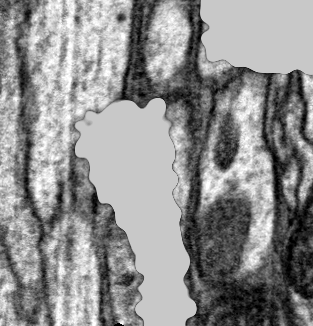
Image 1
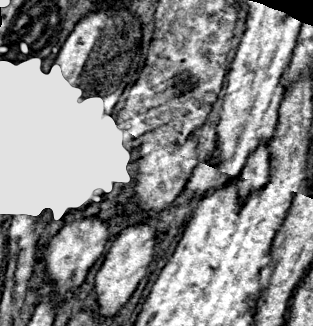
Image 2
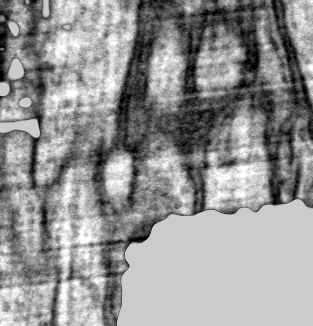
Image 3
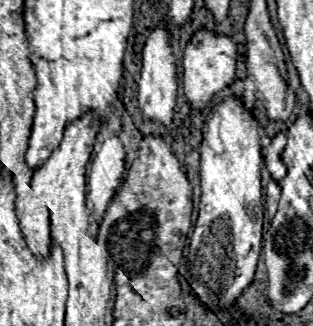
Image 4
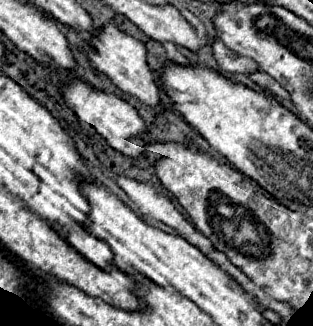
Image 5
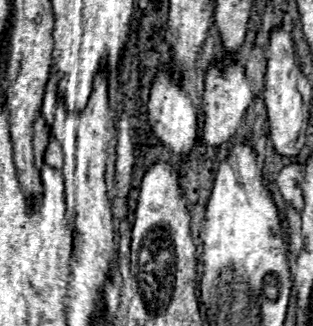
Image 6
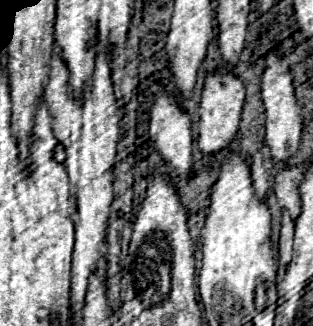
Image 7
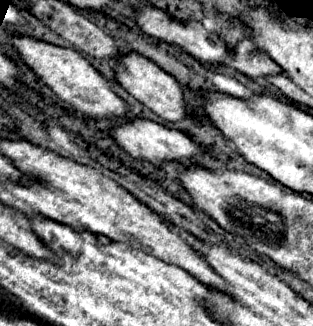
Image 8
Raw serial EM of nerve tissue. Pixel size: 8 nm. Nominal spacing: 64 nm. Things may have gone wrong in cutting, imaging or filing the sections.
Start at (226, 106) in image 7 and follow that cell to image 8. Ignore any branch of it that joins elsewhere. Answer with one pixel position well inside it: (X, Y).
(139, 76)

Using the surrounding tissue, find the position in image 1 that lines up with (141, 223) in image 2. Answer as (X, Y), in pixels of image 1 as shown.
(170, 97)

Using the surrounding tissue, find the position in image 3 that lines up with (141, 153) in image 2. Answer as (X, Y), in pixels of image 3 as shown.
(188, 168)

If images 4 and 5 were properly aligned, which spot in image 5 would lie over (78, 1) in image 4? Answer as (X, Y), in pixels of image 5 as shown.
(2, 137)

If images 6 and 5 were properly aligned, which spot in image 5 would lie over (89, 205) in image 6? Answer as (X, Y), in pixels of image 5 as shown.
(157, 246)

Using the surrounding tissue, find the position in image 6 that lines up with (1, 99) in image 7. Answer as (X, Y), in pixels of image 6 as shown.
(1, 96)

